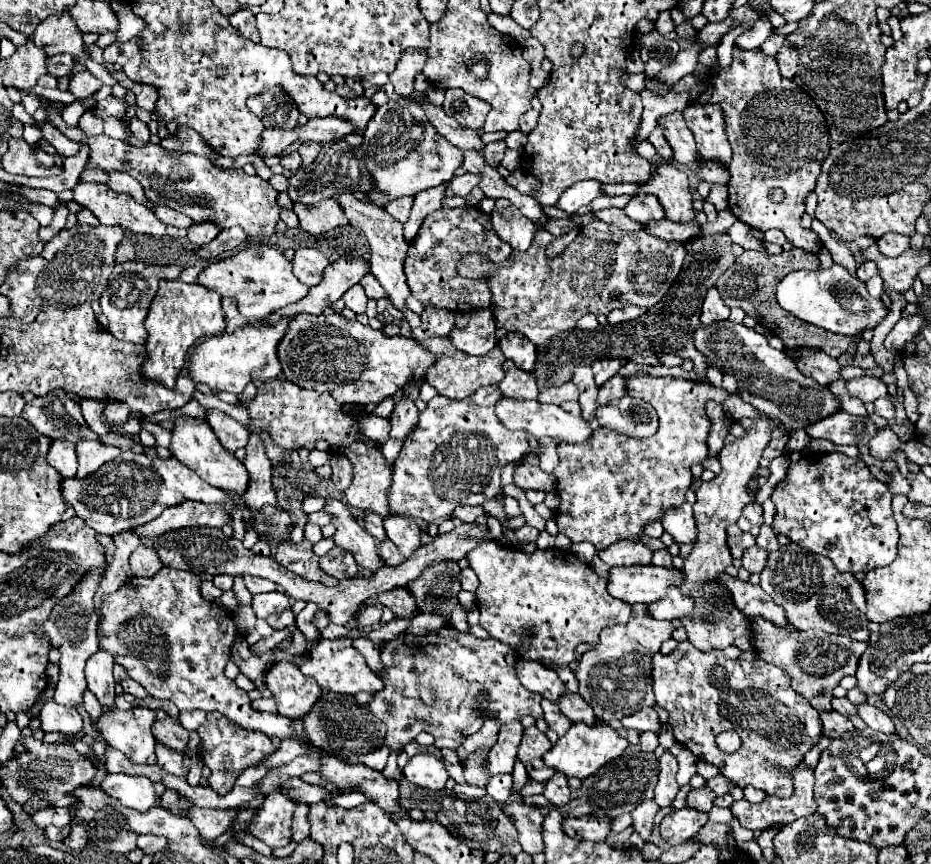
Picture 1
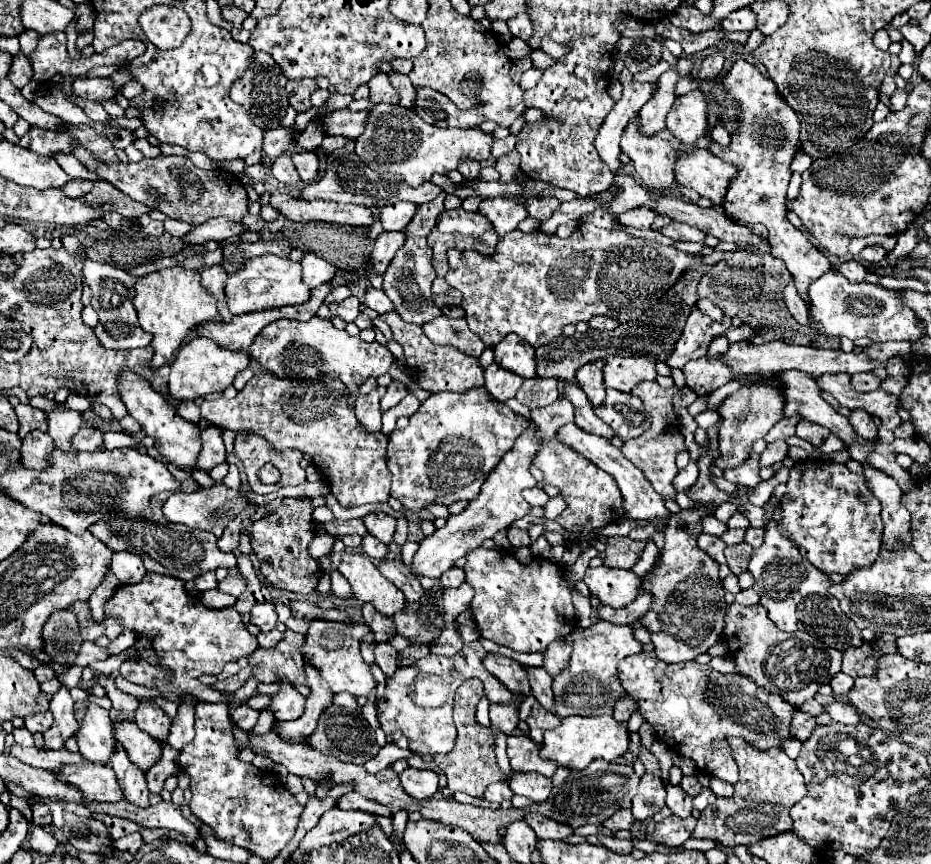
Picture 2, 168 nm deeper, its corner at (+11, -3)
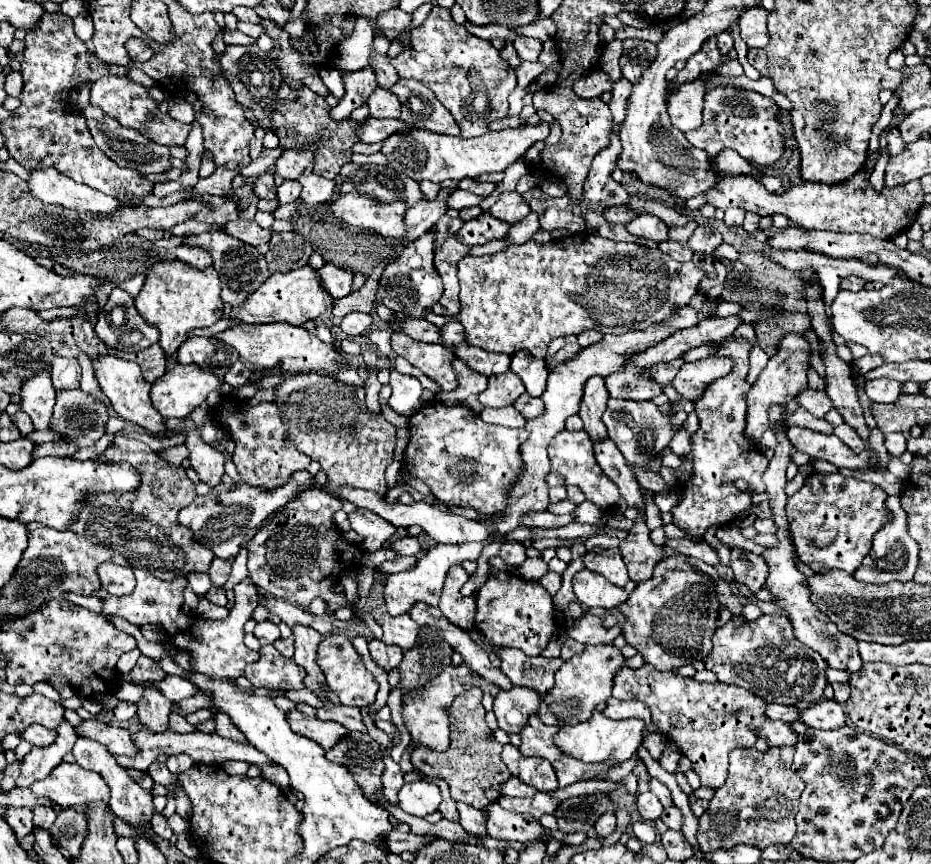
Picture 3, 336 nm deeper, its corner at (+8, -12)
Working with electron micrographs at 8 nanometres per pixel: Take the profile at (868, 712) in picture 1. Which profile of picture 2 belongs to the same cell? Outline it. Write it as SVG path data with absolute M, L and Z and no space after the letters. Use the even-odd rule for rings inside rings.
M833 701L833 703L825 705L823 709L825 709L825 713L829 713L829 717L831 717L833 721L839 721L839 723L855 725L855 723L861 721L861 719L859 719L859 713L855 711L855 707L849 705L849 703L843 703L843 701Z

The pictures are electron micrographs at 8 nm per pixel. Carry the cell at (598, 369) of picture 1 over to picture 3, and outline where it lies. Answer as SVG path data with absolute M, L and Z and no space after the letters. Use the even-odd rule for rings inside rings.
M592 376L586 382L584 388L584 396L580 402L580 418L584 420L584 430L590 434L592 440L600 440L606 436L604 432L604 422L602 422L602 414L606 408L606 400L610 398L604 378L600 376Z

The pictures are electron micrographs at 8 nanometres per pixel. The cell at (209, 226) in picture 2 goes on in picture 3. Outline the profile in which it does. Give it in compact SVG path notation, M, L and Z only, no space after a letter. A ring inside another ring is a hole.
M236 220L236 222L228 222L224 226L224 232L228 236L234 236L250 246L260 246L260 244L266 244L272 236L272 230L270 228L260 228L254 220L250 222L244 222L244 220Z

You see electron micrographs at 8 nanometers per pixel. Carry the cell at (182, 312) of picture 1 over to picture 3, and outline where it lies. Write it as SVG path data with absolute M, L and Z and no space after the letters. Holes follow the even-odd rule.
M164 260L148 270L146 282L136 296L134 304L140 316L160 330L160 346L166 356L176 354L182 342L188 340L188 332L194 328L206 328L222 318L220 280L214 268L196 270L180 260Z

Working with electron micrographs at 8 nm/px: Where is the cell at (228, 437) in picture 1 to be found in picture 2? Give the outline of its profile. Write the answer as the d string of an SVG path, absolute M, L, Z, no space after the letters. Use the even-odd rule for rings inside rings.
M207 427L201 431L201 455L199 455L199 471L211 471L215 465L223 463L227 453L221 437L221 429Z

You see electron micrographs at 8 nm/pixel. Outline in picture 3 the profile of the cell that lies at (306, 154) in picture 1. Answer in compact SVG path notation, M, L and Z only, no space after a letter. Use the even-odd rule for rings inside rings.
M308 174L308 176L300 176L300 184L302 184L302 200L308 206L316 206L322 202L330 202L332 194L334 194L334 180L322 178L318 174Z

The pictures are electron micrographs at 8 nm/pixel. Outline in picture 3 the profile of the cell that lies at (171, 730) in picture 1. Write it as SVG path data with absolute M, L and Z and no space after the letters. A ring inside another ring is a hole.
M146 690L138 702L138 718L140 724L150 732L168 730L168 716L172 710L172 702L164 698L158 690Z

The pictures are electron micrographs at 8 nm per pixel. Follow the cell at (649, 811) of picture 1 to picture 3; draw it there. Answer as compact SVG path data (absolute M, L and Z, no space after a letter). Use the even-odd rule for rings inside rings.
M606 812L604 816L600 816L600 820L596 822L596 832L598 832L598 836L608 836L608 834L612 834L616 830L616 816L614 814L610 814L610 812Z

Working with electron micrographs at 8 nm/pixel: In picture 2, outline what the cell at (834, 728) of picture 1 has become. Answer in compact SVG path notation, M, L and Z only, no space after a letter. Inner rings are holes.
M795 711L795 713L793 713L793 719L791 719L791 725L789 725L789 731L793 731L793 737L795 737L795 739L805 741L805 739L811 735L813 727L817 727L813 715L803 713L803 711Z

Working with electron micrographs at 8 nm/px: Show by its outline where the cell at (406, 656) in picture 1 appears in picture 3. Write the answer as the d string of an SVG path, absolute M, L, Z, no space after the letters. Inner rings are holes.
M460 664L460 666L446 666L444 672L432 680L428 680L428 684L424 684L422 688L414 688L410 692L404 694L402 698L402 720L404 726L408 728L408 732L412 734L412 744L410 750L416 748L430 748L434 752L446 752L448 744L450 744L450 718L448 718L448 708L452 706L454 698L472 688L478 686L482 692L490 692L492 696L498 696L500 688L488 684L482 676L478 676L476 672L472 672L472 668L468 668L468 664Z

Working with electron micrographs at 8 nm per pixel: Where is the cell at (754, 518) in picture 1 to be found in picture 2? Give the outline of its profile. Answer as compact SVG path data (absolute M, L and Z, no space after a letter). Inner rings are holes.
M747 503L747 505L741 507L741 513L745 513L745 517L749 519L751 527L763 527L763 523L765 523L765 509Z

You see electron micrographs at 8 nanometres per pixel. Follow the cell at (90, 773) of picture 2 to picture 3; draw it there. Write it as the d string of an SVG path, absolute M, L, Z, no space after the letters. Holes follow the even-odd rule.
M66 762L58 764L44 780L32 784L30 790L60 806L110 802L110 788L100 774Z

